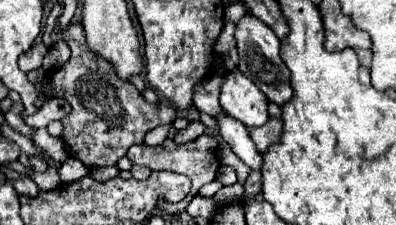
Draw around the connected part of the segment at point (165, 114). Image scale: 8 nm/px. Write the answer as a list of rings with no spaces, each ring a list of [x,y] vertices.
[[[74,22],[66,28],[64,40],[72,50],[70,60],[52,72],[50,86],[56,98],[68,100],[72,112],[62,120],[62,140],[66,142],[70,156],[78,156],[88,168],[114,166],[128,148],[140,144],[146,132],[162,124],[172,124],[178,116],[178,110],[168,100],[150,104],[144,96],[126,80],[116,76],[116,70],[108,60],[88,52],[84,40],[84,28],[80,22]]]

